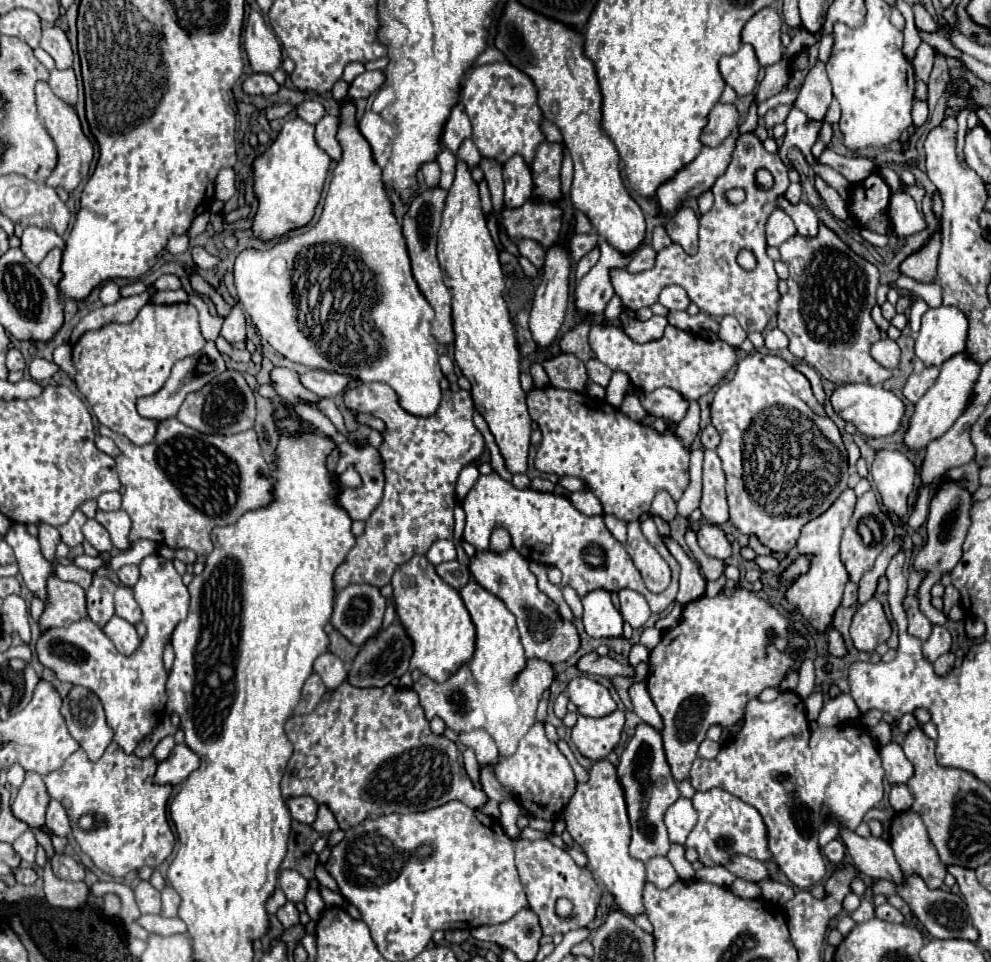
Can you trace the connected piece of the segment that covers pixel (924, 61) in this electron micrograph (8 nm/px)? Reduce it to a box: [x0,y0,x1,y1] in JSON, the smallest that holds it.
[911,42,935,82]

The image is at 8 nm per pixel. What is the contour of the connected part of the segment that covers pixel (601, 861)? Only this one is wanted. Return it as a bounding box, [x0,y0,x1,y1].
[557,760,647,918]

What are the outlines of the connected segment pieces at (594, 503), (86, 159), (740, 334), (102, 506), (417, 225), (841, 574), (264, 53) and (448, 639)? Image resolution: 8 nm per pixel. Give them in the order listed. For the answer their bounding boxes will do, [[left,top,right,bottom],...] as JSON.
[[569,490,603,516],[35,82,93,192],[719,316,747,346],[97,492,121,512],[403,188,455,344],[785,488,855,632],[245,10,281,72],[391,556,475,682]]

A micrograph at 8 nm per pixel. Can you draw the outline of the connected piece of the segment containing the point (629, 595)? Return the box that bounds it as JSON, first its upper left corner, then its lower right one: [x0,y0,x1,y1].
[619,588,651,630]

